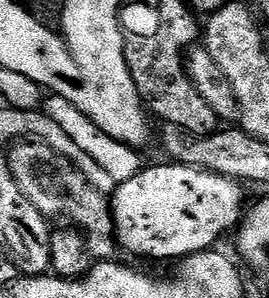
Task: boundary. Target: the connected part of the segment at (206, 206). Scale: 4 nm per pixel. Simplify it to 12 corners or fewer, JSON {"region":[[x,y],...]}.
{"region":[[164,162],[111,192],[118,245],[180,261],[243,214],[238,181]]}

